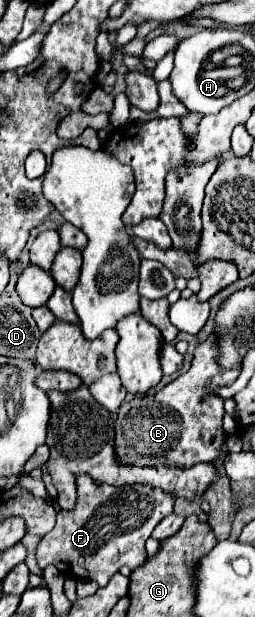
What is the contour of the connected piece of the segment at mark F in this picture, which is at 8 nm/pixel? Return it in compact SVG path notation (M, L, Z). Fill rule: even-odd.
M81 475L77 479L77 505L71 511L57 513L57 525L47 533L39 547L37 547L37 561L41 567L55 565L67 577L89 577L103 587L119 569L127 566L131 571L141 566L145 561L145 541L149 539L151 531L157 527L161 519L173 513L173 497L161 493L161 489L153 489L149 485L125 485L125 487L111 487L105 483L95 483L91 477Z

